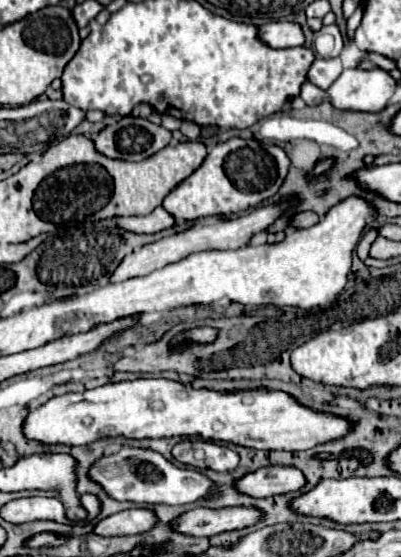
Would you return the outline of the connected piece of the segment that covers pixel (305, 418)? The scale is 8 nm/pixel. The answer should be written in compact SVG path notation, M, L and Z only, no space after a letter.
M137 378L111 382L93 390L69 392L51 398L33 410L23 426L27 438L43 444L89 444L105 436L125 438L169 438L201 436L205 440L223 440L257 450L309 450L313 446L339 440L355 430L355 422L339 414L317 412L297 402L283 390L239 390L217 392L191 388L167 378Z

